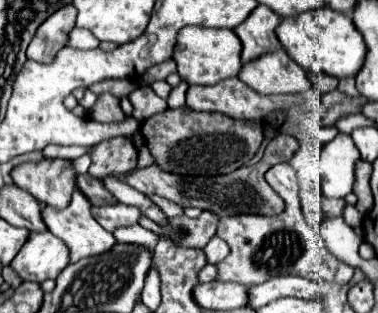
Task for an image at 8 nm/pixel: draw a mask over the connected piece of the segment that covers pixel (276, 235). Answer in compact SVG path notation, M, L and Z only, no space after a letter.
M276 164L274 168L270 168L270 172L266 172L266 180L284 198L286 210L278 216L240 214L240 216L220 218L216 236L226 240L226 244L230 246L230 254L216 264L218 268L216 280L250 286L268 280L272 276L270 270L276 270L276 274L296 274L314 282L326 280L340 286L348 284L354 276L354 268L334 258L324 246L324 240L306 224L298 198L298 178L296 172L290 168L290 164Z

